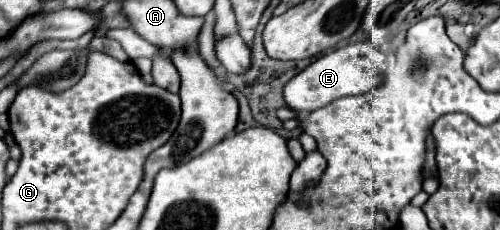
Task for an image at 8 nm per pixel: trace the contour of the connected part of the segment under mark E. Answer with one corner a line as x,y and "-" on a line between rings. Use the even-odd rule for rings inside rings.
358,41
358,43
334,49
318,57
304,71
292,77
284,87
284,99
290,109
310,113
320,107
326,107
334,99
340,99
346,95
368,93
374,85
380,85
384,81
386,71
388,71
386,55
380,49
376,49
370,41
-
362,67
374,67
374,77
362,77

